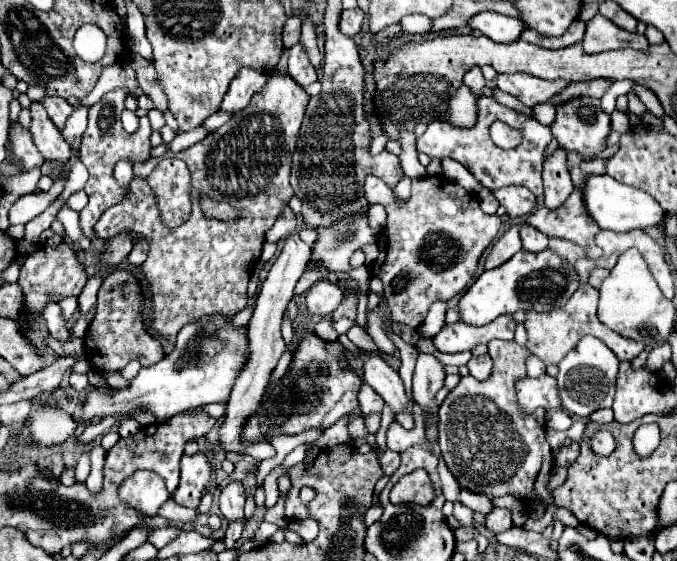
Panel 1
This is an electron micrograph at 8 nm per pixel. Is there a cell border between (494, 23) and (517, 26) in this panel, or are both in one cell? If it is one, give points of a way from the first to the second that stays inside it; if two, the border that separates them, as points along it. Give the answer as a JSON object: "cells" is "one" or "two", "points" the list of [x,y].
{"cells":"one","points":[[505,25]]}

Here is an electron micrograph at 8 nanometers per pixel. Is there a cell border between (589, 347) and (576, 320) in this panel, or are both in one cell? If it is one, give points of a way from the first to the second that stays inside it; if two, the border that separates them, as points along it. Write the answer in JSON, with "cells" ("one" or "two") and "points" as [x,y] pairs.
{"cells":"two","points":[[559,366],[559,363],[572,350],[575,350],[575,347],[584,336],[593,336],[600,339],[615,353],[620,362]]}

